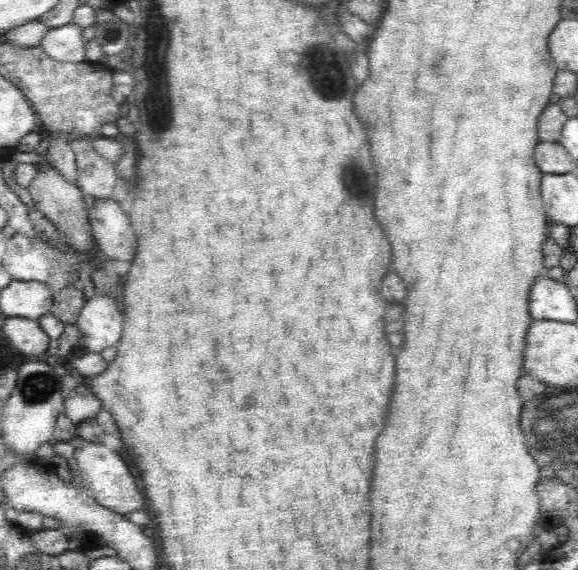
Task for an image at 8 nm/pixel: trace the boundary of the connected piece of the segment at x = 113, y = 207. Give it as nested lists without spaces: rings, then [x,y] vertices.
[[[110,198],[90,201],[89,219],[95,244],[104,258],[132,260],[136,254],[136,234],[120,203]]]

